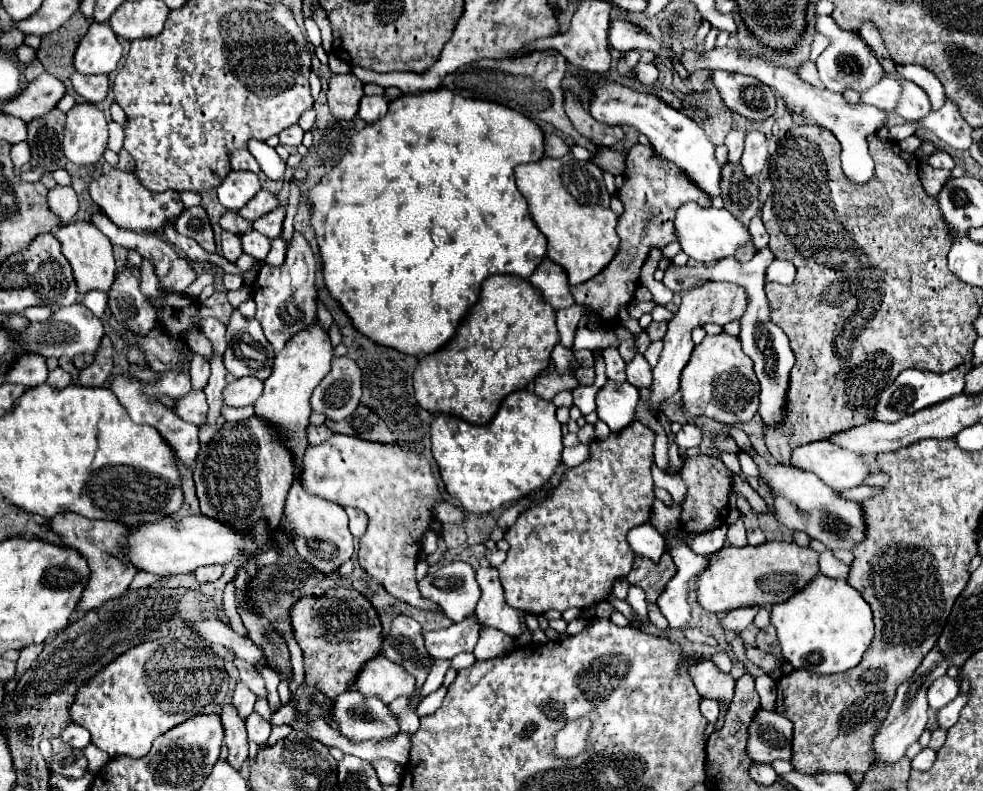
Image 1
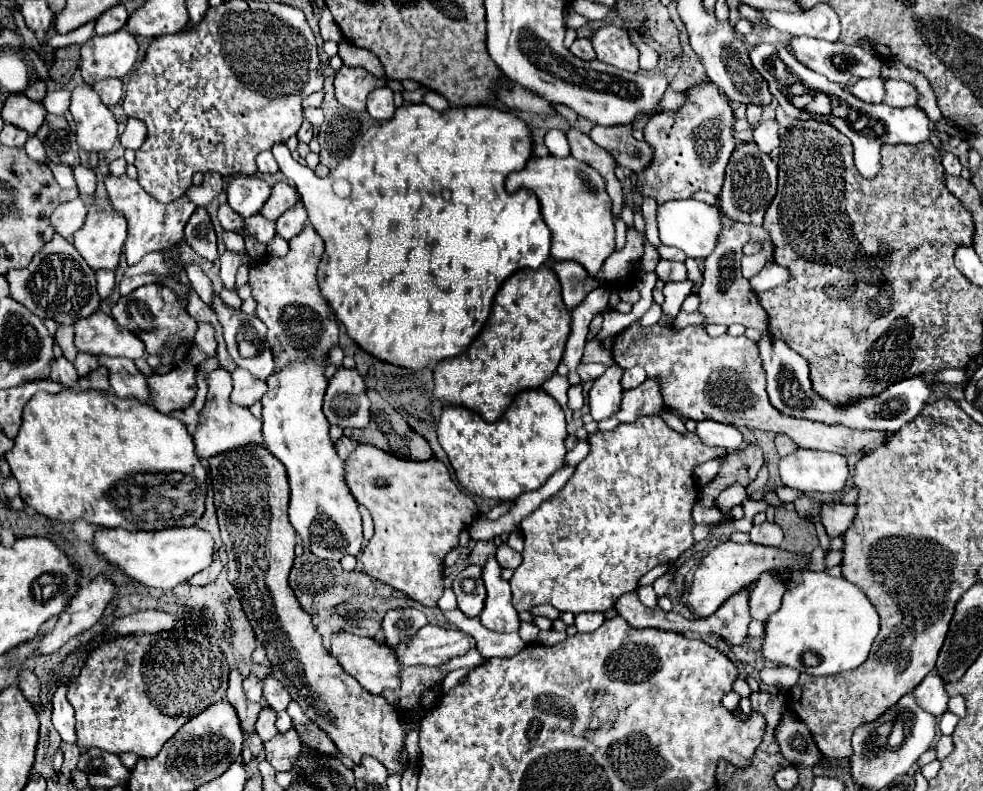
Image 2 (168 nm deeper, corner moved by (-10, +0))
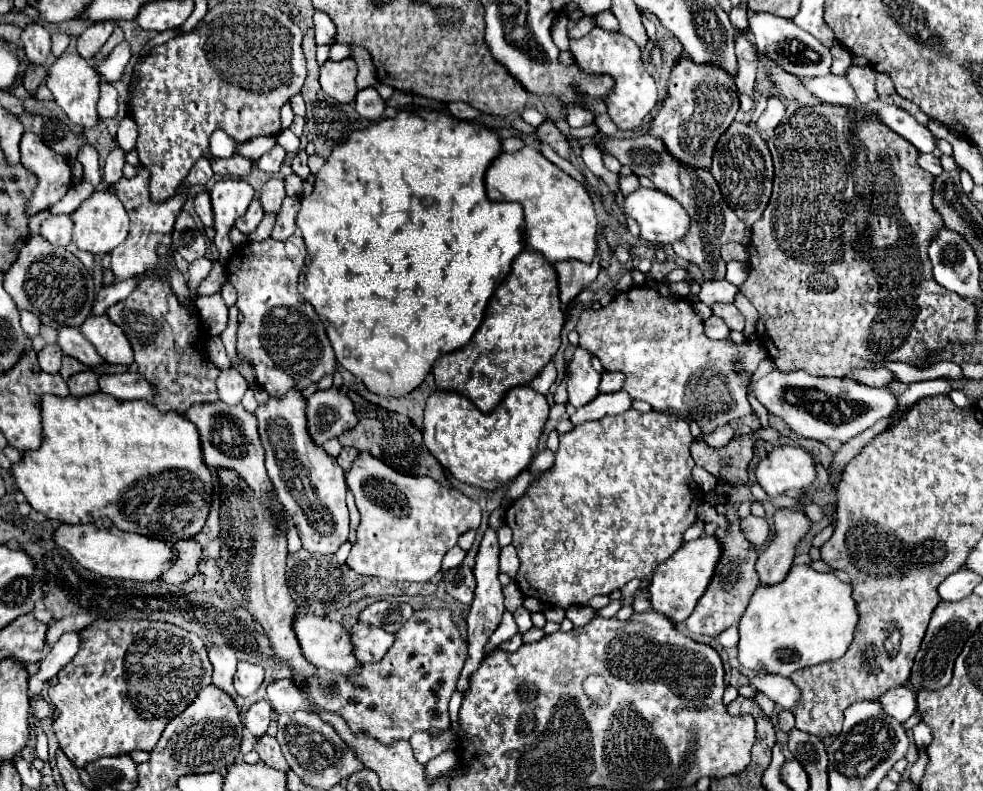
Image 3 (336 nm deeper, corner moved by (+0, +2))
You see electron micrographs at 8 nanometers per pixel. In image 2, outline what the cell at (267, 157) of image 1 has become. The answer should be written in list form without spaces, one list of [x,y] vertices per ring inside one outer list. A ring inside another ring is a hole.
[[[405,104],[395,110],[395,116],[385,122],[385,124],[375,124],[367,132],[357,137],[357,142],[352,152],[339,162],[339,166],[327,176],[319,178],[313,174],[311,168],[295,162],[291,158],[291,152],[287,150],[285,144],[275,144],[271,148],[281,172],[297,186],[299,196],[303,198],[307,212],[309,212],[309,222],[315,228],[315,232],[323,238],[325,242],[325,252],[319,262],[317,270],[317,284],[321,296],[327,300],[327,304],[333,308],[335,316],[339,322],[345,326],[347,336],[367,354],[371,354],[377,360],[383,360],[387,364],[399,366],[399,368],[409,368],[411,372],[419,372],[427,366],[435,366],[437,362],[445,358],[459,356],[469,348],[469,344],[475,340],[475,336],[481,332],[489,312],[491,312],[491,300],[495,292],[501,288],[501,284],[517,270],[521,268],[539,268],[549,260],[549,248],[551,248],[551,236],[549,228],[543,224],[541,210],[539,210],[539,200],[533,196],[533,192],[521,188],[515,194],[505,192],[505,178],[511,170],[521,170],[523,164],[531,158],[531,134],[527,130],[527,124],[519,120],[511,112],[503,112],[491,106],[465,106],[465,108],[449,108],[445,112],[437,112],[429,108],[427,104]],[[349,186],[349,192],[347,188]],[[443,190],[451,192],[451,198],[443,198]]]

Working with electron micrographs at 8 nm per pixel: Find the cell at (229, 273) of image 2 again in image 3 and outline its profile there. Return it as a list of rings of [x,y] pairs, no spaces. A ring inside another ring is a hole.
[[[225,178],[215,182],[215,186],[211,188],[211,204],[213,204],[213,216],[215,216],[215,246],[219,252],[219,262],[227,264],[227,258],[231,258],[233,252],[233,244],[229,240],[229,230],[233,226],[233,222],[243,216],[243,212],[247,210],[249,202],[253,202],[255,198],[255,188],[245,182],[245,180],[237,180],[237,178]]]

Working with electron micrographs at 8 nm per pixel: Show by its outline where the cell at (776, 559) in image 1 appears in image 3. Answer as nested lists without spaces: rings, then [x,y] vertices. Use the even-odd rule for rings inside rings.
[[[715,536],[697,538],[693,542],[683,544],[667,562],[659,564],[651,576],[649,594],[651,594],[653,610],[665,614],[675,622],[685,622],[691,616],[691,610],[695,610],[699,598],[707,592],[707,586],[711,584],[721,554],[723,554],[723,546]]]

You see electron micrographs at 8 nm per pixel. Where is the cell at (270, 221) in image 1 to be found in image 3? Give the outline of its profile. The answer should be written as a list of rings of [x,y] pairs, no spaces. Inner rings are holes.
[[[285,198],[283,200],[283,206],[277,214],[277,222],[275,222],[275,228],[273,228],[273,234],[271,238],[273,240],[287,240],[289,236],[295,234],[297,230],[297,224],[295,224],[295,216],[301,208],[301,202],[297,198]]]

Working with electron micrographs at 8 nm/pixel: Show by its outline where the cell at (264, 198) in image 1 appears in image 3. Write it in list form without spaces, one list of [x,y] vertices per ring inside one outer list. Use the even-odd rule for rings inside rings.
[[[279,178],[267,180],[259,192],[259,200],[261,200],[265,214],[277,214],[283,198],[285,198],[285,186],[283,186],[283,180]]]

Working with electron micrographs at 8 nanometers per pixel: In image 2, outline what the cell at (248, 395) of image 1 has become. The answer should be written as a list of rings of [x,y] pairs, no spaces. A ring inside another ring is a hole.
[[[235,368],[231,372],[233,378],[233,392],[231,392],[231,400],[239,406],[253,406],[255,402],[261,400],[261,396],[267,392],[267,384],[253,378],[249,372]]]

